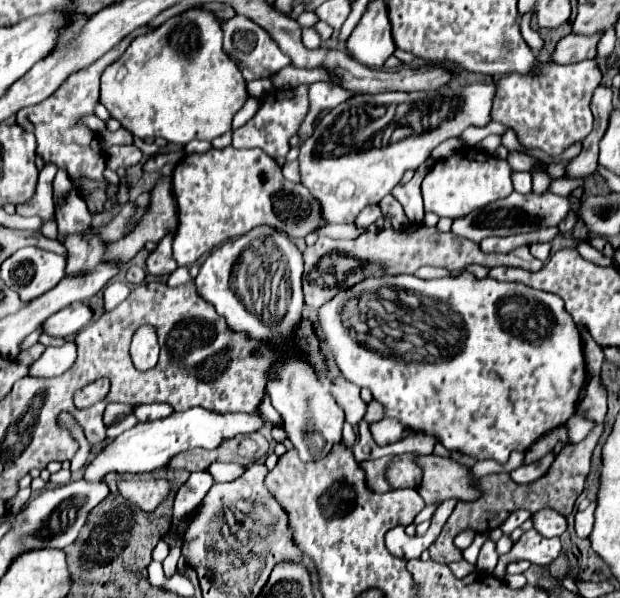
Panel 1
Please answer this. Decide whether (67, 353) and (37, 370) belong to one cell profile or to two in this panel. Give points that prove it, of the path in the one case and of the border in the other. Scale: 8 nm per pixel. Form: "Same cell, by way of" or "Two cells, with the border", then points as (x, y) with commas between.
Same cell, by way of (52, 365)

